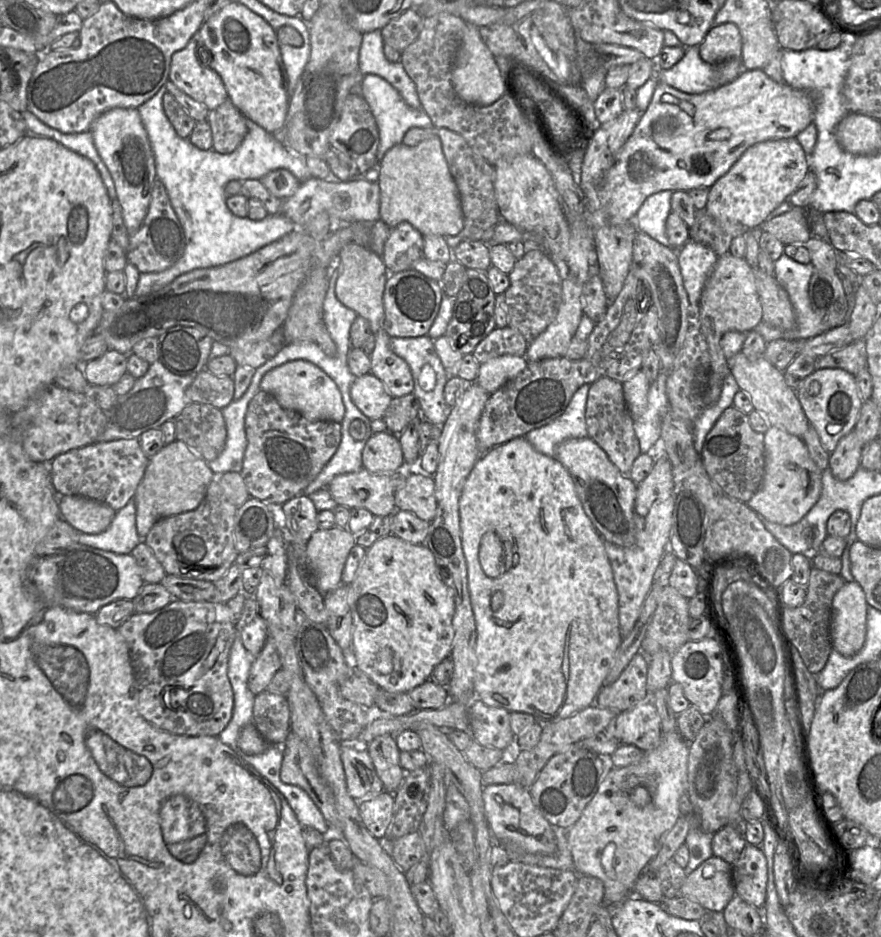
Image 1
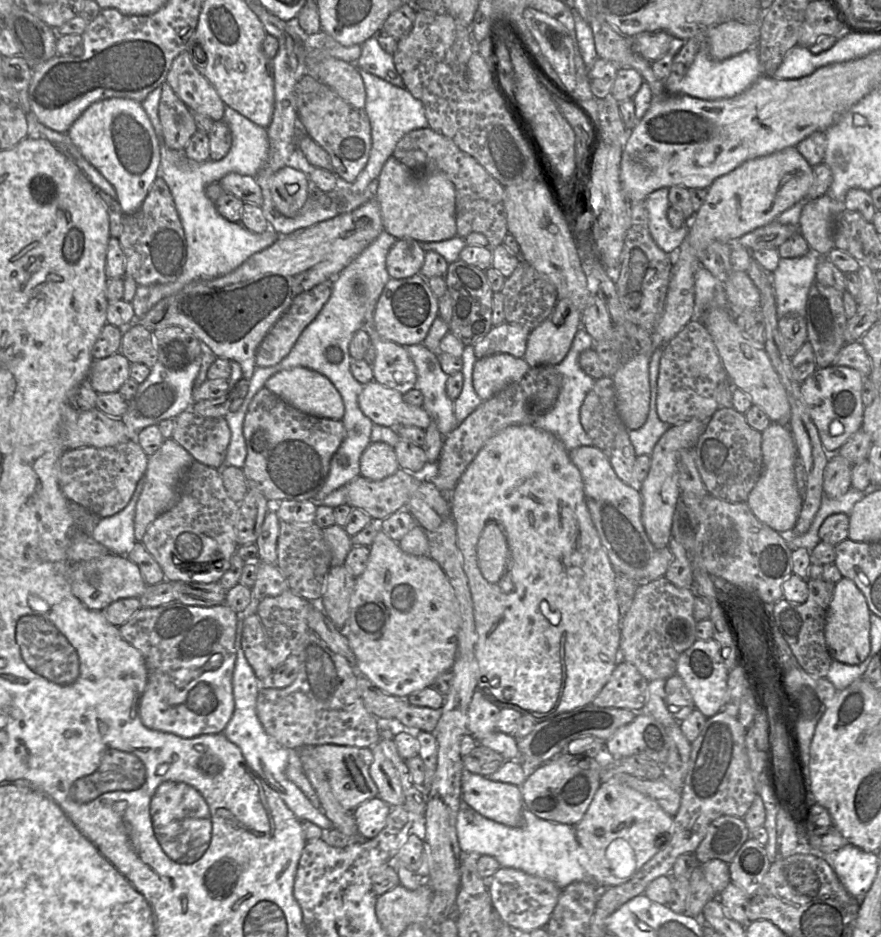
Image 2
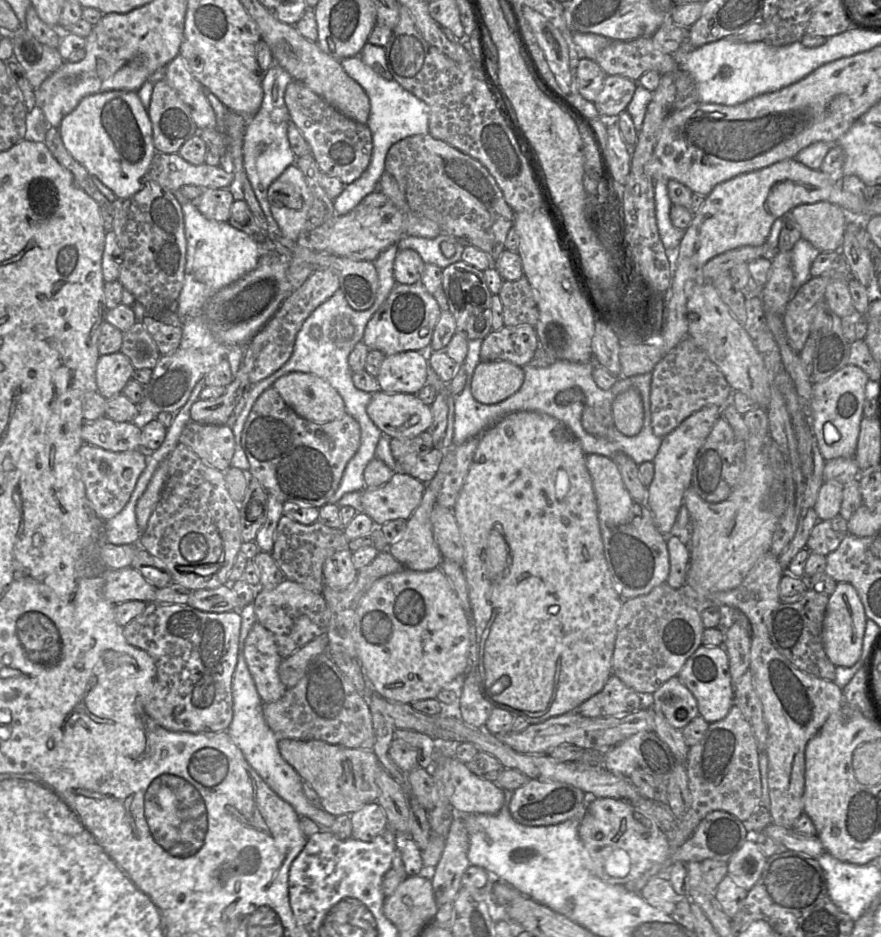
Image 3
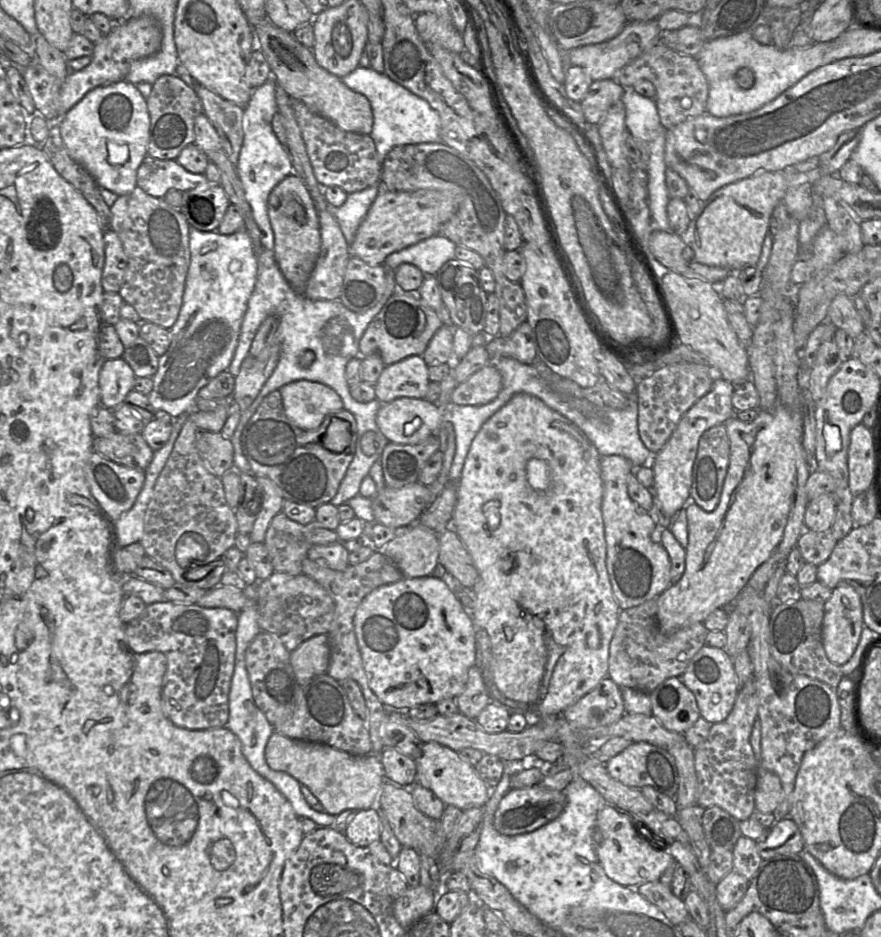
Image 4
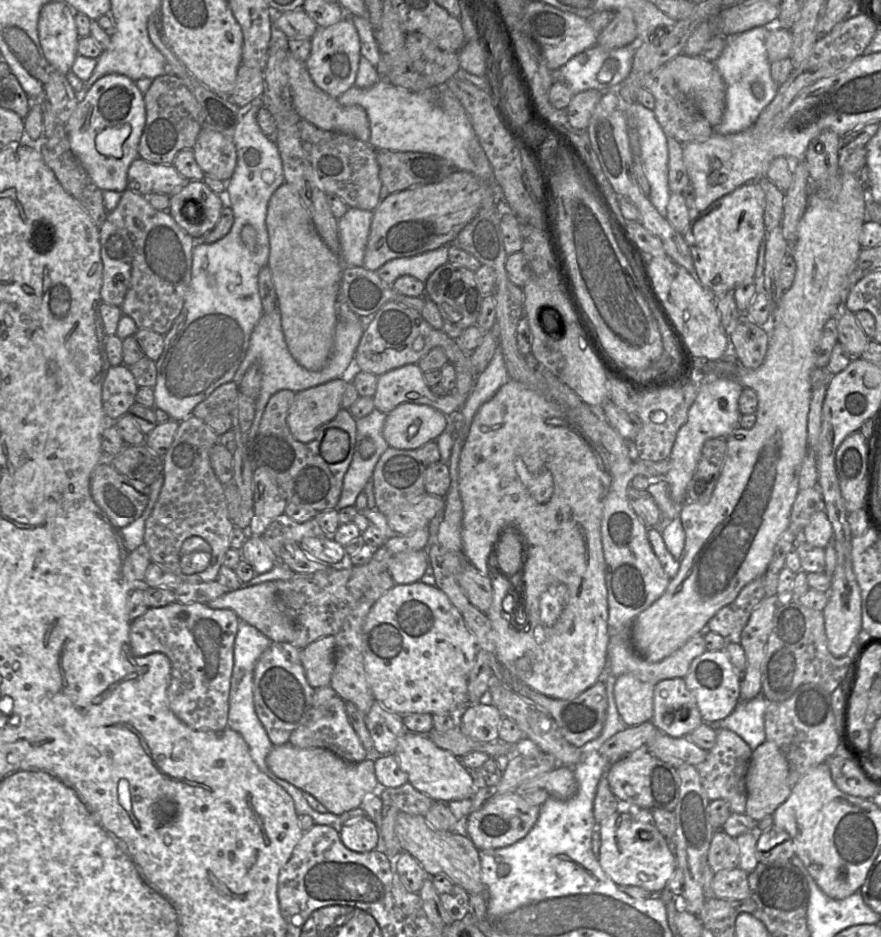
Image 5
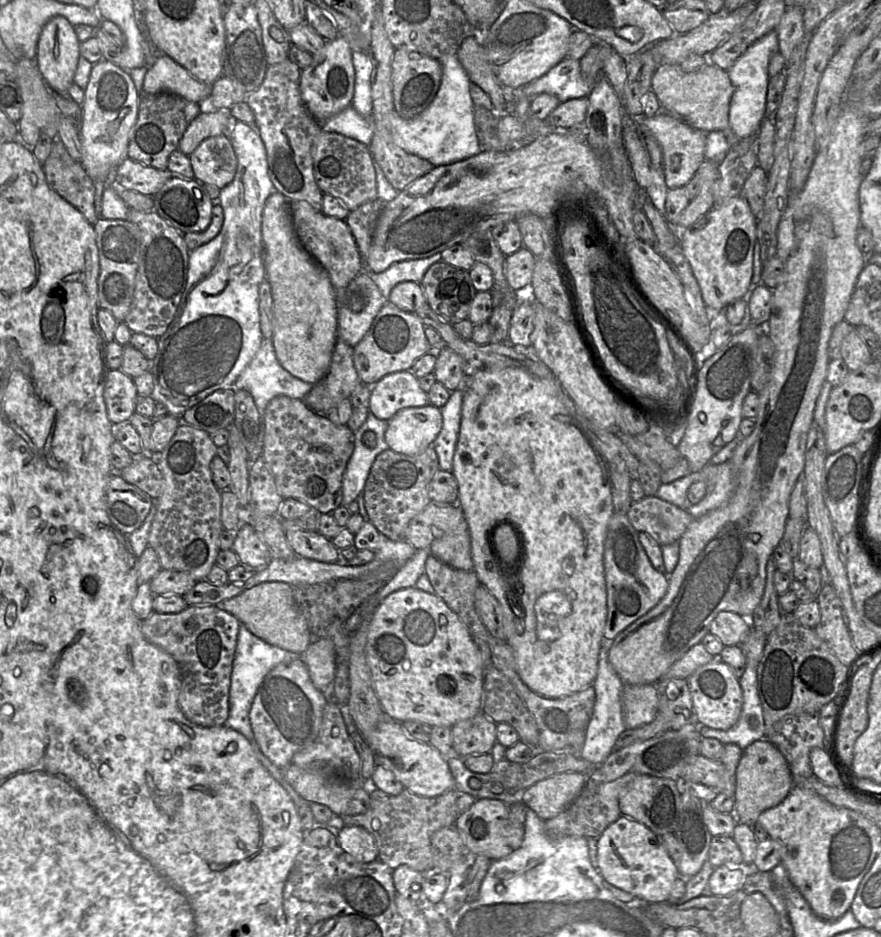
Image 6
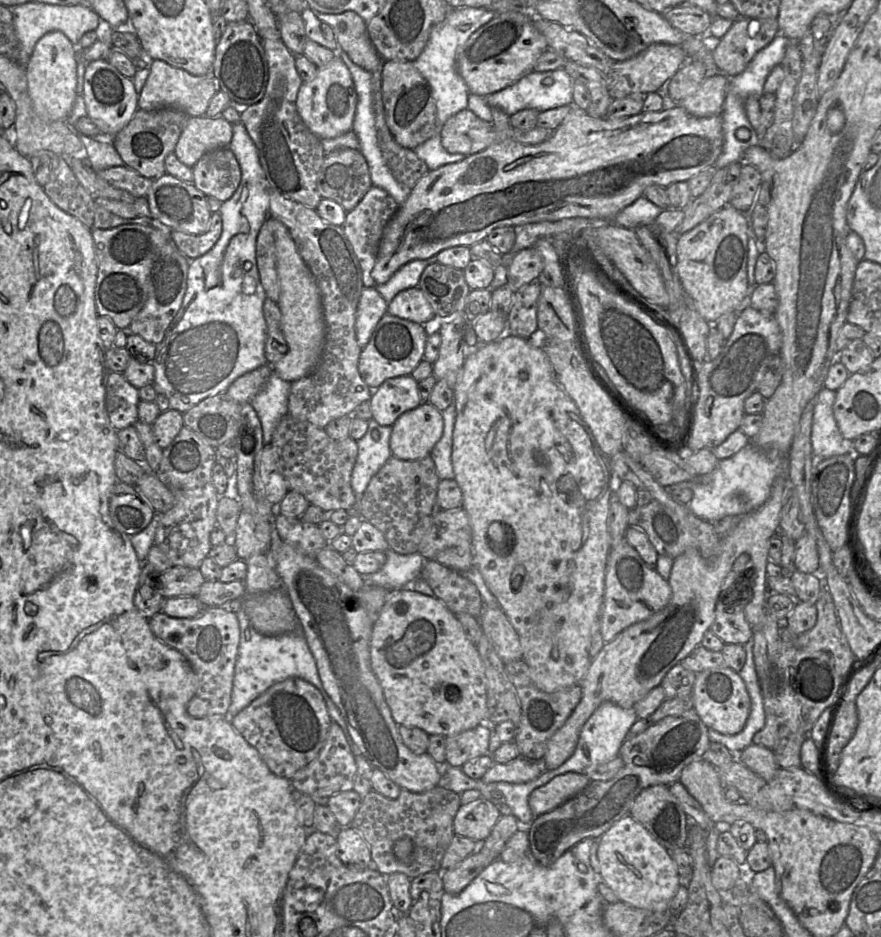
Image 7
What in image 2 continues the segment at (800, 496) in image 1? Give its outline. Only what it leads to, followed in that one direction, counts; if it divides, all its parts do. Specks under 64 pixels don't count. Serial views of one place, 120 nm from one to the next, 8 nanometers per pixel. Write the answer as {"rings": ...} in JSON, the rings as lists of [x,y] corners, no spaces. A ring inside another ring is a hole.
{"rings":[[[771,422],[761,432],[763,470],[749,494],[747,504],[759,521],[780,534],[789,534],[795,527],[802,509],[803,497],[797,490],[794,464],[798,456],[793,435],[787,425]]]}

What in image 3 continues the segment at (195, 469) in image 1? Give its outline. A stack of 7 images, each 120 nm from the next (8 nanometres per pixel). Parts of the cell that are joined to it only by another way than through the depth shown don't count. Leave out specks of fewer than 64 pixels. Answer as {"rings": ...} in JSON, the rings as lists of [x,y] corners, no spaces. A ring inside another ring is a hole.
{"rings":[[[168,458],[159,464],[153,473],[146,490],[136,503],[136,519],[141,532],[147,527],[149,517],[160,500],[167,476]]]}

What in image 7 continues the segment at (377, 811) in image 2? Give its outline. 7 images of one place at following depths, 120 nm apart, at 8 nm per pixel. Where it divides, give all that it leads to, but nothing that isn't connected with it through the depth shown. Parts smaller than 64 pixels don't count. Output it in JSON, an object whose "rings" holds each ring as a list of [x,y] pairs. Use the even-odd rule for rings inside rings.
{"rings":[[[352,827],[339,829],[336,841],[337,856],[344,864],[359,869],[372,866],[369,845],[357,830]]]}

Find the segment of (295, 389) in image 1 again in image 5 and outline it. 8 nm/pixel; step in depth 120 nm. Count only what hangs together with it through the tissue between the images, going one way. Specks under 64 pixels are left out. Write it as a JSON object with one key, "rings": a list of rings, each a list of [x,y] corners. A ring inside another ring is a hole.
{"rings":[[[347,375],[295,393],[287,415],[295,439],[304,443],[313,440],[316,430],[337,415],[348,382]]]}

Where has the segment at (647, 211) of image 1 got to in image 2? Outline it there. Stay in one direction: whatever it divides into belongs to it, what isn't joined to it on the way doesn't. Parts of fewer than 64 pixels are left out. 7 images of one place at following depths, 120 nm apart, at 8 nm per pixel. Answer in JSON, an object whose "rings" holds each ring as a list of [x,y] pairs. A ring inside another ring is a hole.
{"rings":[[[669,188],[653,191],[644,203],[648,210],[649,231],[653,240],[665,253],[673,256],[687,235],[688,225],[673,228],[669,223]]]}

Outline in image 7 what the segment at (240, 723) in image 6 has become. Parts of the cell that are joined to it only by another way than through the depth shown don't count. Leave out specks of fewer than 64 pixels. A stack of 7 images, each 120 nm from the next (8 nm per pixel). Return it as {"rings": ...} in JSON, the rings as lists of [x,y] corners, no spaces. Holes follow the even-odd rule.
{"rings":[[[240,605],[235,606],[240,627],[240,642],[235,664],[232,696],[228,709],[229,717],[237,715],[252,701],[264,693],[270,686],[287,678],[297,677],[315,686],[321,693],[331,721],[336,722],[342,729],[352,754],[359,755],[359,748],[353,743],[345,720],[336,705],[323,688],[318,674],[316,662],[312,656],[301,630],[279,636],[265,636],[258,633],[252,626],[247,614]]]}

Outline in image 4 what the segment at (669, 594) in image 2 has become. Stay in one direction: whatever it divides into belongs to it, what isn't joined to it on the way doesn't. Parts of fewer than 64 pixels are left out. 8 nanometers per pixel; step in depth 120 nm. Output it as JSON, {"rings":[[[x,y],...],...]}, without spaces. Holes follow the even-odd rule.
{"rings":[[[656,598],[639,606],[620,610],[608,660],[608,676],[619,687],[651,692],[665,680],[681,677],[693,656],[705,645],[708,630],[703,623],[694,623],[667,636],[656,623],[656,613]]]}

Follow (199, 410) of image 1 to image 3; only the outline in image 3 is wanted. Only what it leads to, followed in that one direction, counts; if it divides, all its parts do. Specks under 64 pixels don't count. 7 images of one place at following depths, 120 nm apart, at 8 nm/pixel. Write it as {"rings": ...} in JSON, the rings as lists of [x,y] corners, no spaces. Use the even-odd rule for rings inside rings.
{"rings":[[[190,420],[184,426],[179,442],[187,445],[206,464],[221,472],[231,467],[235,438],[232,429],[226,424],[200,424]]]}

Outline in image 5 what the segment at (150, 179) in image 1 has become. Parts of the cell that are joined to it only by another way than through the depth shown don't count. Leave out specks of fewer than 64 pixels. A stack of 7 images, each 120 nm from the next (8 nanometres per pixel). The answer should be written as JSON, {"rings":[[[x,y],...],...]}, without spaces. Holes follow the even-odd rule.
{"rings":[[[108,74],[99,78],[86,92],[84,98],[78,102],[78,105],[69,118],[68,122],[65,125],[65,130],[67,137],[70,143],[70,148],[74,155],[79,159],[84,169],[89,174],[90,178],[93,180],[95,185],[102,191],[110,190],[117,192],[124,192],[127,189],[127,173],[131,163],[138,157],[138,145],[140,138],[145,126],[146,121],[146,110],[143,94],[139,91],[135,82],[129,79],[128,77],[120,74]]]}

